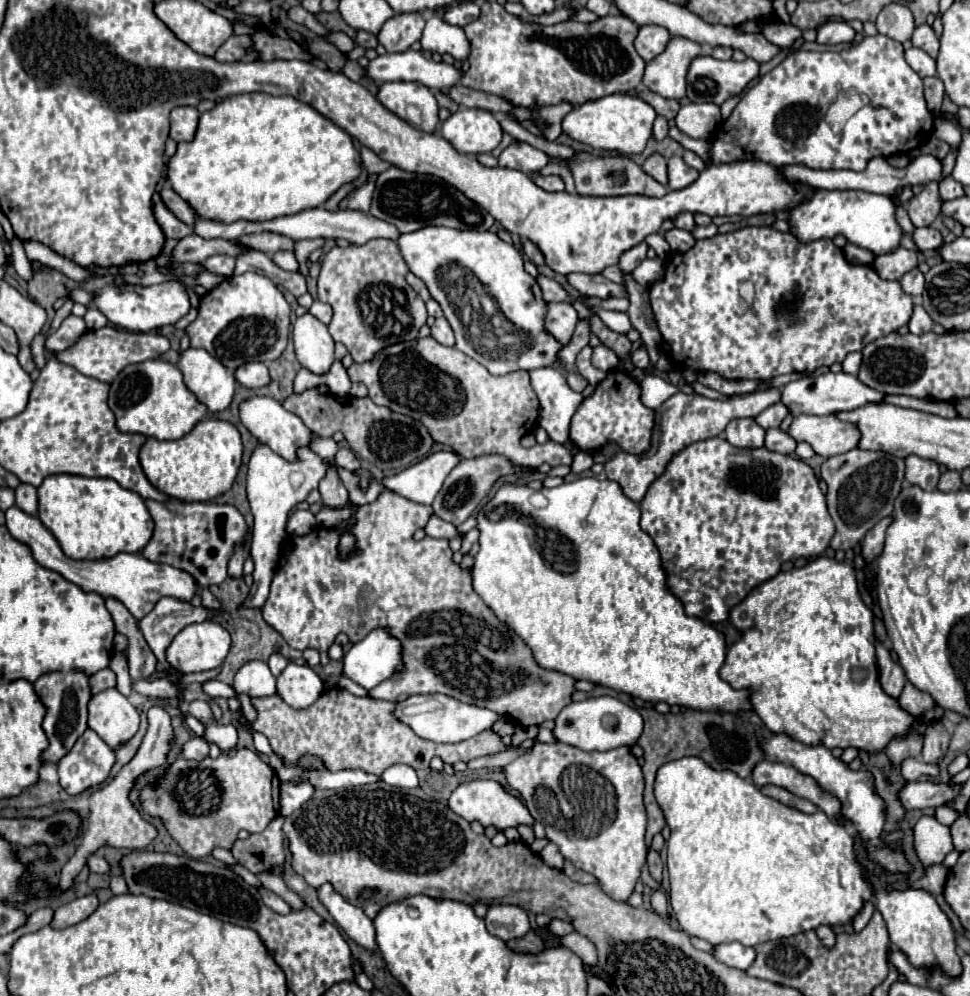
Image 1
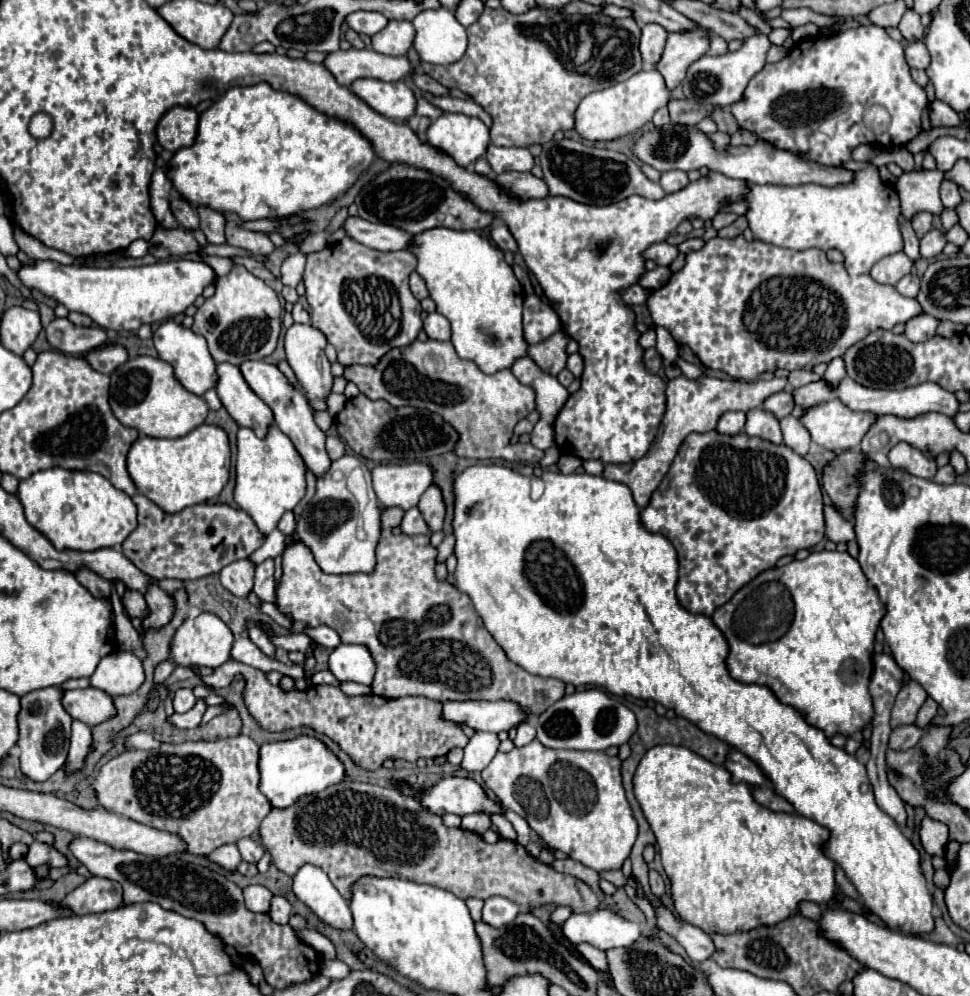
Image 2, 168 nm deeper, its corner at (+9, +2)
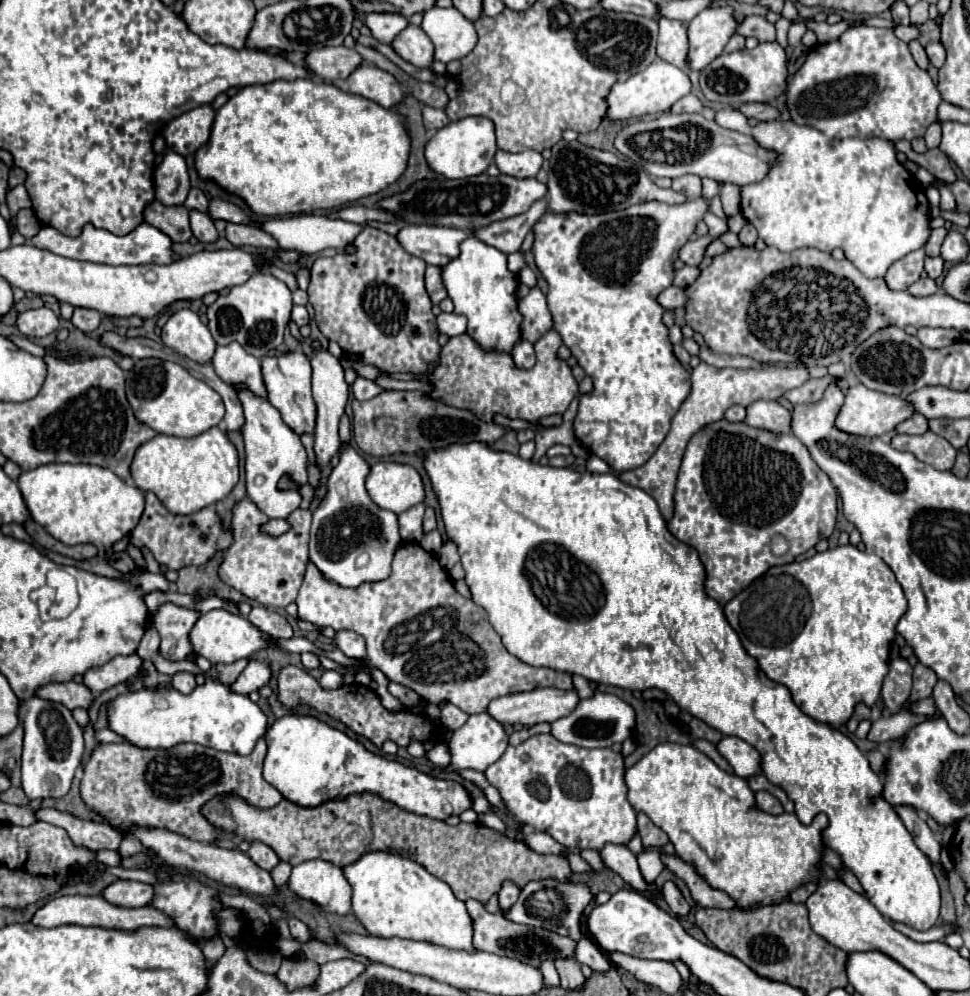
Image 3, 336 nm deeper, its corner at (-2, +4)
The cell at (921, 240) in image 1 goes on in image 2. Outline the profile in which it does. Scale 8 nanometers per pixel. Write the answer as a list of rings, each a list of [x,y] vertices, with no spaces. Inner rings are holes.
[[[930,230],[926,232],[922,238],[920,238],[920,254],[924,258],[934,258],[942,252],[946,244],[946,238],[944,238],[944,232],[940,230]]]

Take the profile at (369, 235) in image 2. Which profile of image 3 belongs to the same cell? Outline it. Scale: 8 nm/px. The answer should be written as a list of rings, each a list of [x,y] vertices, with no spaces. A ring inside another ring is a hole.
[[[403,226],[397,234],[399,244],[413,256],[425,260],[433,266],[447,266],[459,256],[459,244],[469,236],[469,232],[445,226]]]

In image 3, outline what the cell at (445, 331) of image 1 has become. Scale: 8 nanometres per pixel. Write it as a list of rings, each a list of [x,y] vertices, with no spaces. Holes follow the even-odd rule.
[[[441,312],[441,314],[437,316],[437,326],[439,326],[439,332],[441,332],[441,334],[461,336],[461,334],[465,334],[465,330],[467,330],[467,318],[463,318],[463,316],[459,316],[459,314]]]

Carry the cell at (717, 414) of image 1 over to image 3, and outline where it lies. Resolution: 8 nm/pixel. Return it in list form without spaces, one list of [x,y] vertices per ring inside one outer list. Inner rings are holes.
[[[701,362],[691,372],[693,390],[691,390],[689,398],[681,404],[679,412],[673,416],[671,430],[665,436],[665,440],[661,442],[661,446],[655,450],[655,454],[643,466],[639,466],[635,470],[627,470],[619,478],[623,482],[627,482],[627,484],[631,484],[635,488],[641,488],[647,494],[651,494],[657,500],[663,518],[669,522],[673,518],[675,480],[677,480],[679,464],[681,464],[681,458],[683,458],[683,452],[685,452],[685,446],[687,446],[689,438],[699,428],[703,428],[703,426],[707,426],[711,422],[721,420],[725,410],[729,406],[733,406],[733,404],[749,406],[749,404],[753,404],[757,400],[777,400],[787,390],[793,390],[793,388],[805,384],[807,380],[809,380],[809,372],[807,372],[805,364],[799,364],[795,368],[785,368],[781,364],[765,364],[761,368],[739,370],[739,368],[715,368],[715,366],[709,366],[709,364]]]

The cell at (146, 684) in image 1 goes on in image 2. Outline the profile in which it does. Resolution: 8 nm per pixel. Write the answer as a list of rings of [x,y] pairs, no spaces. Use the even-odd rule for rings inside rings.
[[[116,652],[100,660],[90,684],[110,696],[132,694],[144,684],[142,662],[132,652]]]

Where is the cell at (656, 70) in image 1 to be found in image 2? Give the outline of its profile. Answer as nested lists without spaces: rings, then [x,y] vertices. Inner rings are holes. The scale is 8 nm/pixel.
[[[698,28],[684,34],[668,34],[664,54],[656,64],[656,70],[662,74],[666,88],[674,90],[686,76],[686,68],[706,54],[710,46],[706,30]]]

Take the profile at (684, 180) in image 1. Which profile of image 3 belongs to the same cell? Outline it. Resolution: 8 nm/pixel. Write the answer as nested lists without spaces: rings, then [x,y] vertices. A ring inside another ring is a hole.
[[[695,174],[679,176],[673,180],[673,190],[685,194],[687,198],[699,198],[701,196],[701,178]]]

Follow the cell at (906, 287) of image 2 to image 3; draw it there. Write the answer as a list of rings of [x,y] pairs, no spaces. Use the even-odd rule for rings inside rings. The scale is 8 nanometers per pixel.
[[[919,278],[915,284],[909,286],[909,294],[913,294],[913,296],[931,296],[937,292],[939,292],[939,288],[937,288],[935,280],[931,280],[931,278]]]

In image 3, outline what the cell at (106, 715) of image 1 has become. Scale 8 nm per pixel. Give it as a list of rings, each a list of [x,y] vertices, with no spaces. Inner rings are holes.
[[[51,682],[47,686],[41,686],[35,696],[43,698],[43,700],[51,700],[51,702],[59,702],[63,706],[67,706],[69,710],[73,708],[89,708],[93,694],[91,690],[87,690],[87,686],[83,684],[75,684],[75,682]]]

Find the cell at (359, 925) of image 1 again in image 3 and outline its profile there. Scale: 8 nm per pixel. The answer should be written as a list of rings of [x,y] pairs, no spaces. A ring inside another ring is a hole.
[[[317,858],[293,866],[289,890],[319,904],[327,912],[349,914],[351,910],[351,886],[345,880],[343,870],[327,860]]]

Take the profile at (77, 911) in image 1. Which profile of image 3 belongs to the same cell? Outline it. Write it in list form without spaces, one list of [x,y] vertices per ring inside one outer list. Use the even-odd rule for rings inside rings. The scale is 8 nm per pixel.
[[[119,880],[111,886],[105,888],[103,898],[115,906],[123,908],[139,908],[139,906],[149,906],[155,896],[153,886],[143,884],[143,882],[133,882],[133,880]]]

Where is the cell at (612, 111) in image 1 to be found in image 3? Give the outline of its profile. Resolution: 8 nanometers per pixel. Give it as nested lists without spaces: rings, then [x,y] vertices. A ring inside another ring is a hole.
[[[655,58],[649,64],[647,70],[627,78],[625,82],[613,84],[611,94],[607,98],[609,110],[607,110],[605,118],[609,118],[609,120],[629,120],[629,118],[635,118],[635,116],[667,112],[679,98],[683,98],[689,92],[691,92],[689,76],[681,68],[677,68],[669,62],[663,62],[661,58]]]

